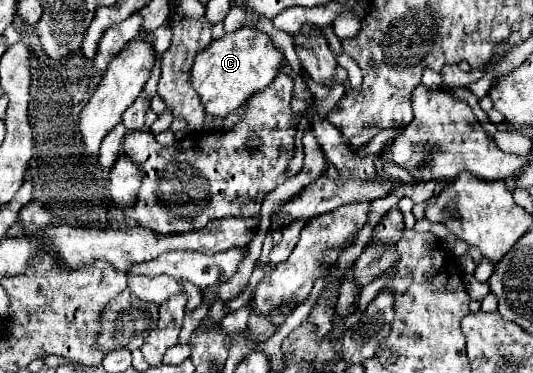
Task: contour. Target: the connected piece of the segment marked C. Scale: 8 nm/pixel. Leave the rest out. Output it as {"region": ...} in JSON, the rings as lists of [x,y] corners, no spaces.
{"region":[[[241,27],[233,33],[225,33],[217,41],[211,41],[207,49],[197,53],[191,71],[191,85],[201,95],[207,113],[213,117],[225,117],[239,109],[249,95],[265,89],[275,79],[283,63],[283,53],[273,45],[267,33],[253,27]]]}

